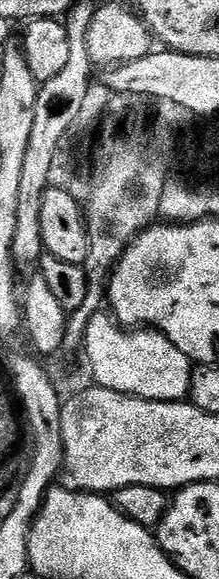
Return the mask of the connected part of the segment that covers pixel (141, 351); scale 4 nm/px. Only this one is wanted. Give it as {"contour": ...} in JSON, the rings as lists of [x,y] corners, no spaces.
{"contour":[[[101,313],[96,315],[86,329],[84,351],[86,363],[91,368],[91,378],[95,386],[105,387],[114,393],[132,395],[135,399],[153,399],[159,403],[178,403],[189,398],[192,389],[192,372],[194,364],[192,360],[174,345],[161,332],[155,329],[129,329],[121,327],[111,314]]]}

